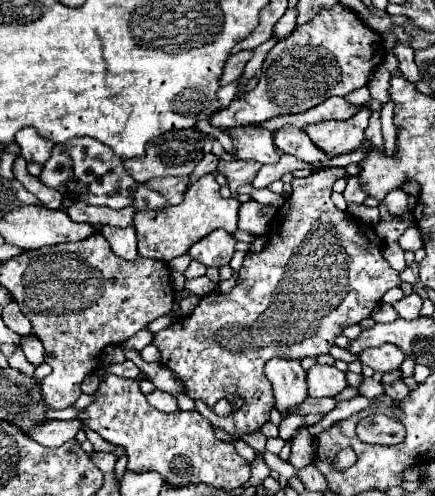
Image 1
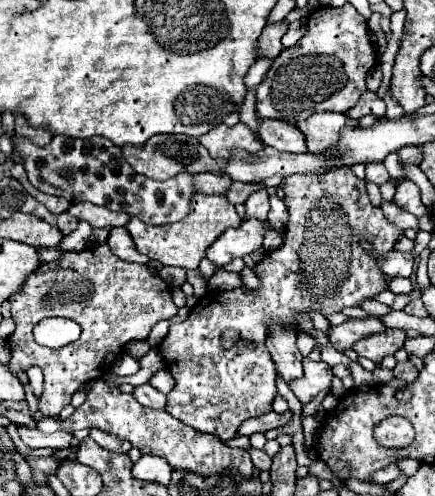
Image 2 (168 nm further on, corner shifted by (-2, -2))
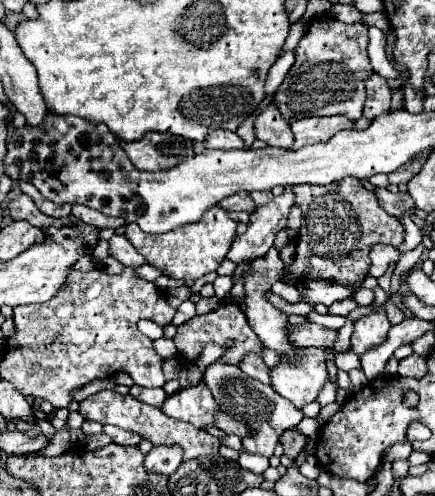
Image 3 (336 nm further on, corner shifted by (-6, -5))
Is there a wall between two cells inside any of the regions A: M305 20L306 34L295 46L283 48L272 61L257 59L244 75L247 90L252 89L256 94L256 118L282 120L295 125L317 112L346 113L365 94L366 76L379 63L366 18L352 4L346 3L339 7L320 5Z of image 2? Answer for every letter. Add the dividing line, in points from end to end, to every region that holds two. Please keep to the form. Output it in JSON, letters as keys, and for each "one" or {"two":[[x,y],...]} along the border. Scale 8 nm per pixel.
{"A":{"two":[[271,61],[265,75],[254,89]]}}

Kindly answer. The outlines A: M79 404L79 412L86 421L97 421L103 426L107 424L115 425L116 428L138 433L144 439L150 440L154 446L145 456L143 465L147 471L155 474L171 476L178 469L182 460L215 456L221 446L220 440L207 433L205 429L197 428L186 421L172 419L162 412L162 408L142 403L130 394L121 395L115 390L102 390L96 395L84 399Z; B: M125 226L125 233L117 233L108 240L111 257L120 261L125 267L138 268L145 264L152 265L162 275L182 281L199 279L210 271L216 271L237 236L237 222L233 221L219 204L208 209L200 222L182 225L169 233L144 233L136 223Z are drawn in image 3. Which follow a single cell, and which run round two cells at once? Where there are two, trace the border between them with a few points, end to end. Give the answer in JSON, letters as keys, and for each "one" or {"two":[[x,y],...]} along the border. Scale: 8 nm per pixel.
{"A":{"two":[[154,446],[177,444],[180,447],[183,459]]},"B":{"two":[[124,233],[125,238],[143,256],[146,263]]}}

